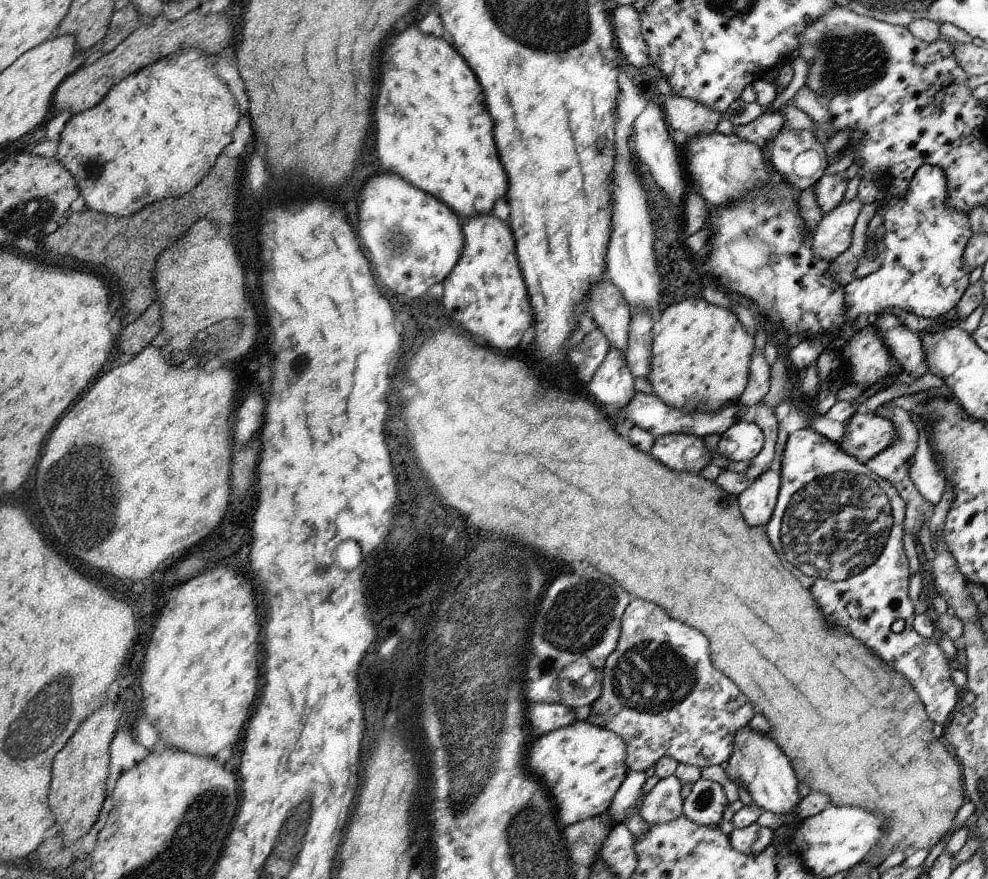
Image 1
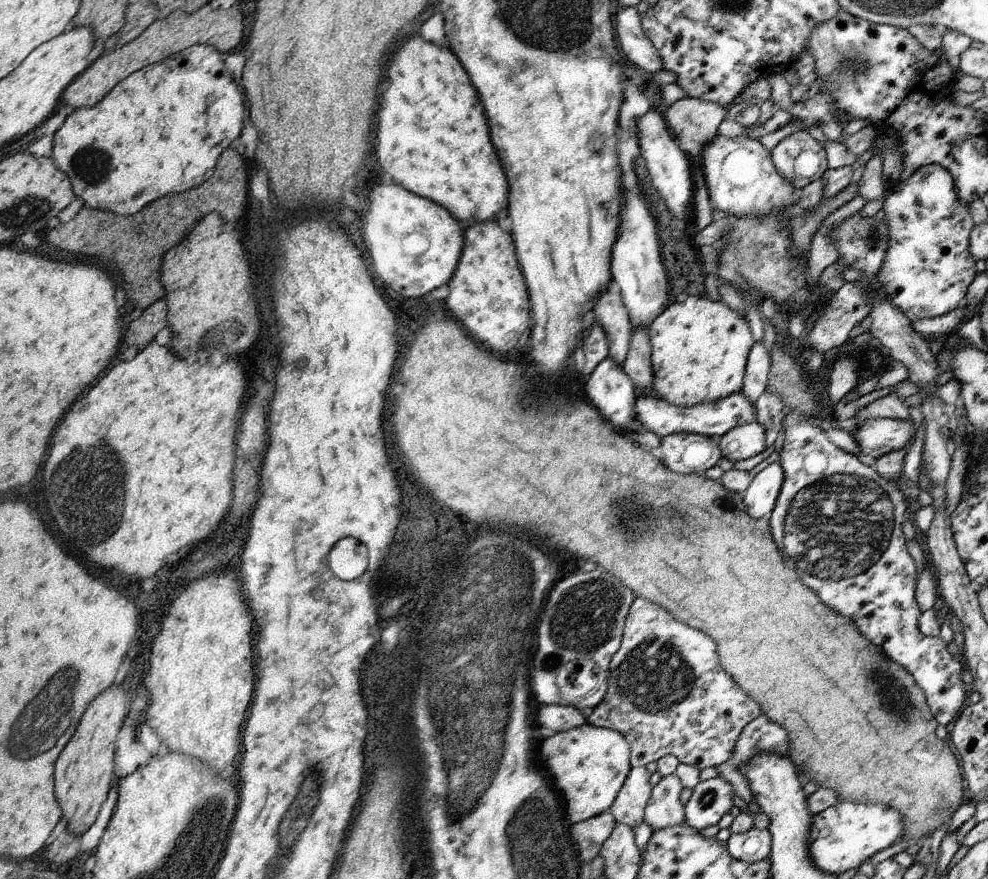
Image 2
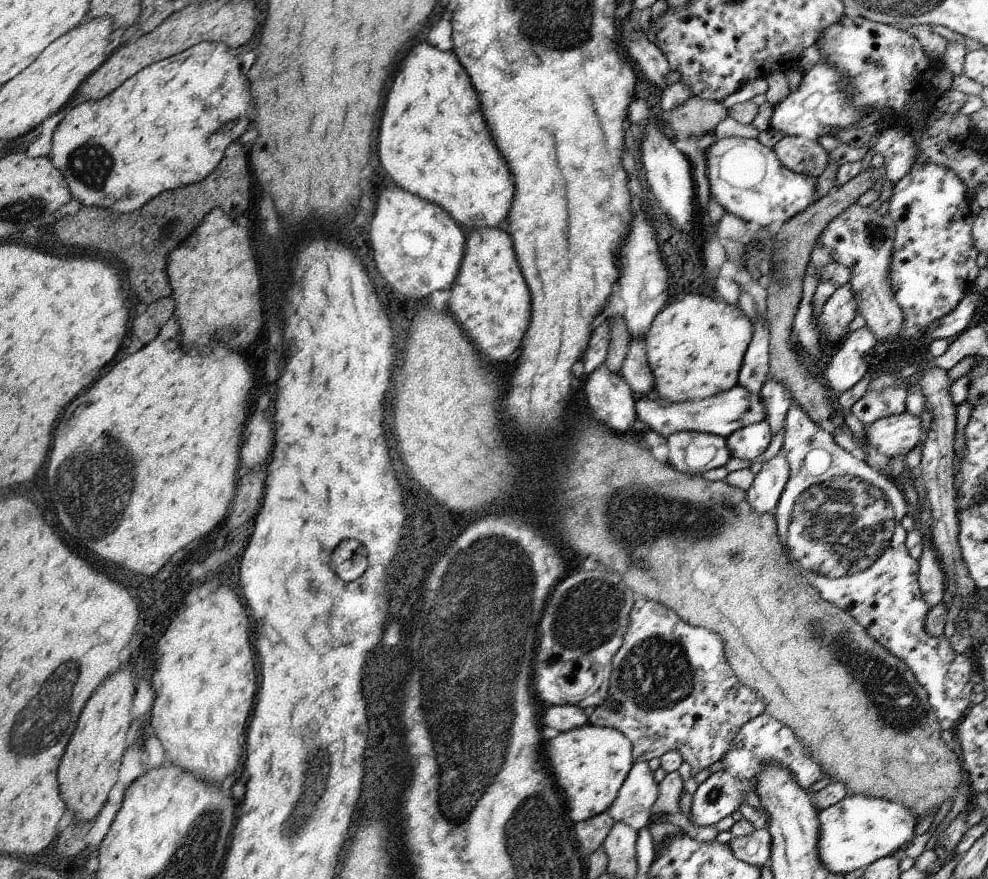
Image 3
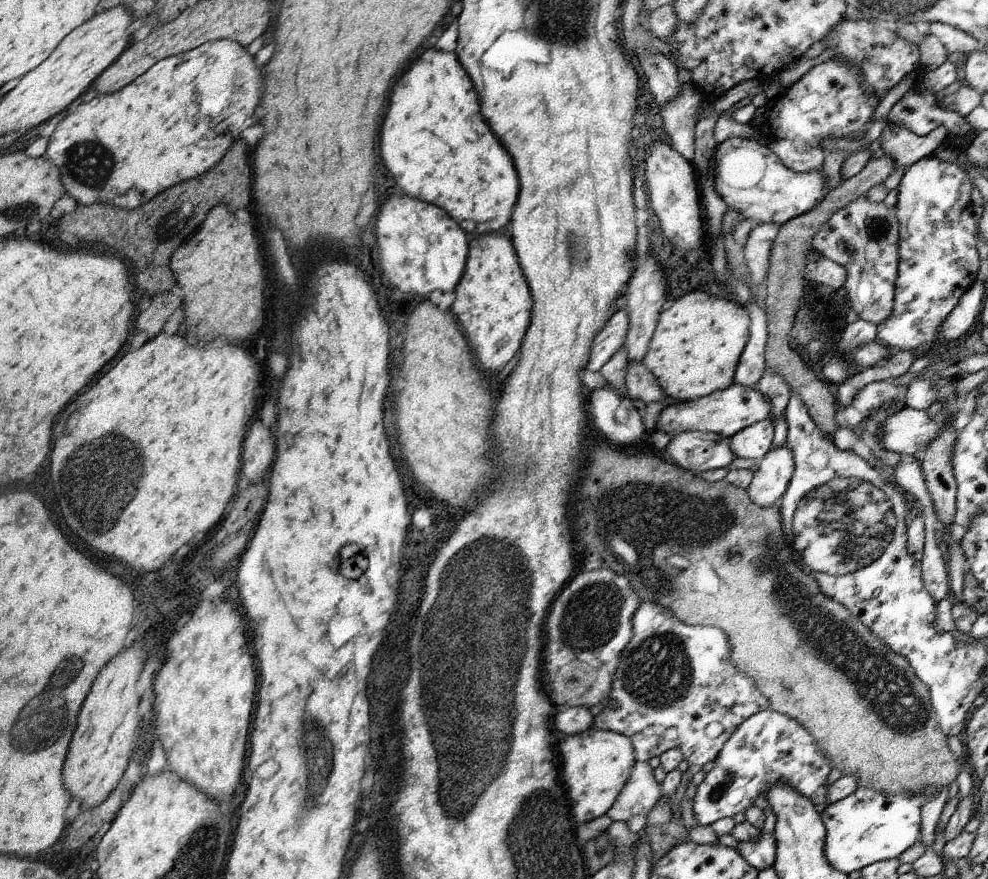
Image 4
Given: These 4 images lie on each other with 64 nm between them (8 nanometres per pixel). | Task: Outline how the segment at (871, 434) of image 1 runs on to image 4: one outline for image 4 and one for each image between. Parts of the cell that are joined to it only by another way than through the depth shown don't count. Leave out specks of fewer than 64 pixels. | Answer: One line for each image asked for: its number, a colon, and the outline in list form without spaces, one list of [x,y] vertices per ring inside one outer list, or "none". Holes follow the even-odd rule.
2: [[[871,418],[857,420],[857,428],[851,432],[857,446],[857,460],[863,462],[863,456],[879,458],[889,452],[897,452],[907,446],[915,436],[913,420],[891,420],[891,418]]]
3: [[[907,410],[897,416],[875,420],[873,424],[865,426],[865,450],[875,450],[887,458],[905,456],[915,444],[919,444],[923,430],[921,420]]]
4: [[[903,408],[893,412],[879,426],[879,434],[873,434],[887,452],[897,452],[903,458],[919,456],[921,450],[943,430],[943,416],[927,418],[927,412]]]

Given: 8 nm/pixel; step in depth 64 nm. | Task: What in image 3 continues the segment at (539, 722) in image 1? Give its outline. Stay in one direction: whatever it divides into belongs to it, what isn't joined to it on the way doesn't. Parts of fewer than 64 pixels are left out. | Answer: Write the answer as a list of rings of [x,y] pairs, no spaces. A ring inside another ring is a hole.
[[[547,706],[541,724],[547,726],[551,734],[565,734],[577,728],[583,728],[589,718],[583,714],[583,708],[577,706]]]

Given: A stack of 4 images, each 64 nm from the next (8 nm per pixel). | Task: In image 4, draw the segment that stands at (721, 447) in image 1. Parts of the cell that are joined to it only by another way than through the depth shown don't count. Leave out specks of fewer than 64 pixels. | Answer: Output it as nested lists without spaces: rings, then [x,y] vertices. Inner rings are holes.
[[[765,418],[763,422],[757,422],[733,434],[729,438],[729,446],[735,458],[761,460],[771,450],[771,438],[773,438],[773,420]]]

